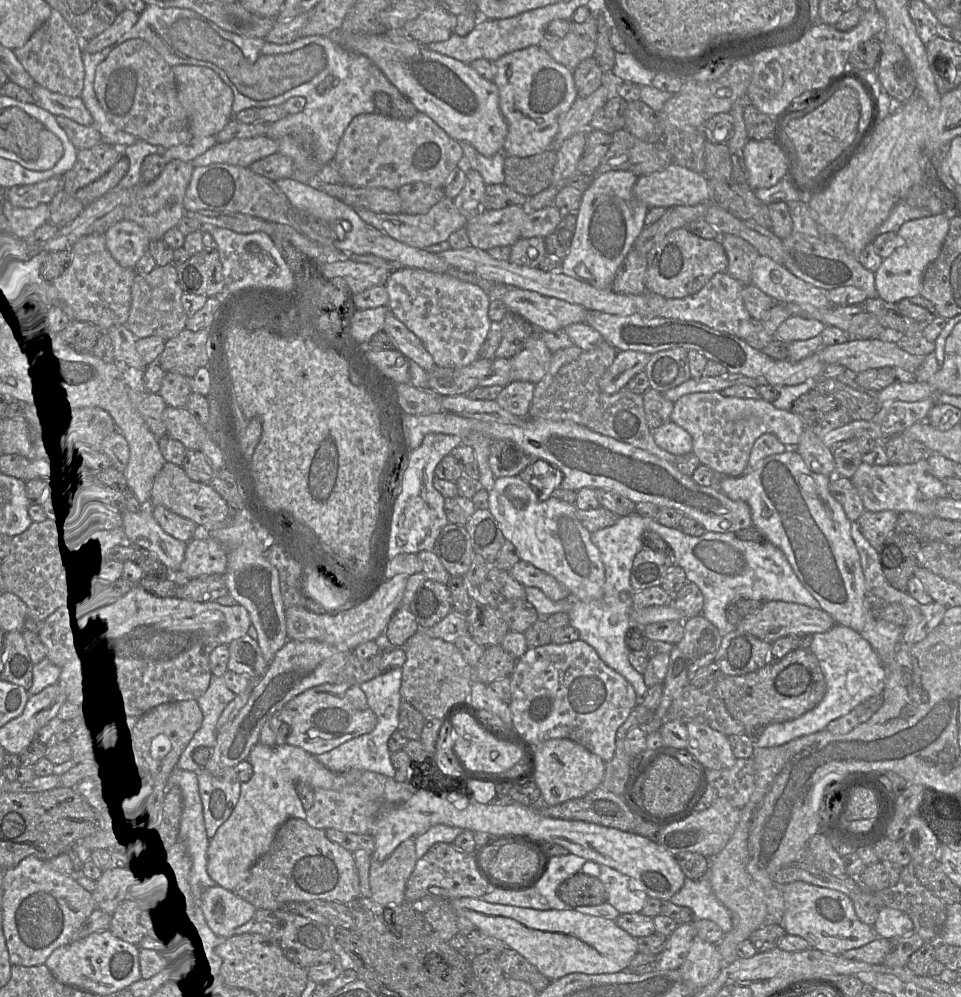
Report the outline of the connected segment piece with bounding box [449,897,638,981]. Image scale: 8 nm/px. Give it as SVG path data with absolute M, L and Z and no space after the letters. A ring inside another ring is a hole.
M461 897L449 901L458 917L469 919L476 929L495 937L533 964L551 981L571 973L603 974L628 969L637 954L637 940L613 920L583 914L574 909L536 910L488 903Z

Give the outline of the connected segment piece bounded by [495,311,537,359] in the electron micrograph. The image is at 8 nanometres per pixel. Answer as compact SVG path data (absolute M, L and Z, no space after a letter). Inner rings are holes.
M509 312L500 321L502 340L495 353L495 358L514 357L524 346L526 340L537 329L521 316Z

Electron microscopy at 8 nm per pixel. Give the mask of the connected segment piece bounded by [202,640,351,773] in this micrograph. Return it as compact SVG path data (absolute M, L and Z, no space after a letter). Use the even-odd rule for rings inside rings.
M288 640L276 653L265 674L256 681L247 703L229 724L218 731L211 756L202 768L210 773L218 773L247 760L252 748L259 743L264 724L302 692L325 683L334 683L350 654L316 640Z

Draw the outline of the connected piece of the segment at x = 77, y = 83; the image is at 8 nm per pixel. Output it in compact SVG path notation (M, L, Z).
M52 9L49 19L14 53L36 84L65 96L81 96L85 80L83 43L57 9Z

